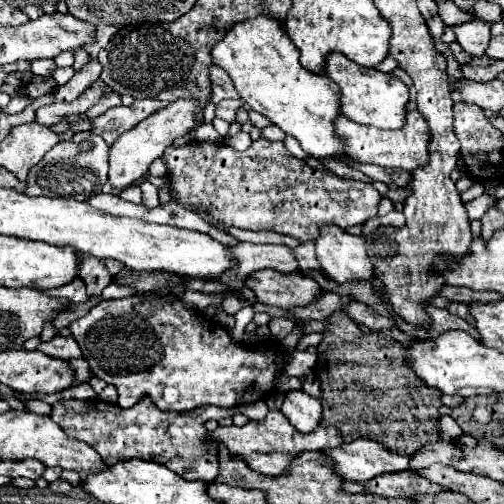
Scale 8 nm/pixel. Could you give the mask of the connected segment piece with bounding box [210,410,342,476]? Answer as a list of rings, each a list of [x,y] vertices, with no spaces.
[[[270,410],[264,420],[250,420],[244,426],[220,426],[218,430],[210,432],[210,436],[218,444],[224,442],[228,450],[240,456],[250,468],[268,476],[284,474],[286,466],[292,462],[292,458],[298,452],[336,448],[342,444],[342,436],[334,428],[316,428],[314,432],[308,432],[308,434],[298,432],[280,410]]]

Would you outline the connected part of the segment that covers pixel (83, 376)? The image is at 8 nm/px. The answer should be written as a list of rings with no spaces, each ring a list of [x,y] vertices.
[[[72,358],[72,360],[68,360],[68,364],[72,368],[76,386],[82,384],[82,382],[88,382],[92,378],[92,370],[90,370],[90,366],[88,366],[88,362],[84,358]]]

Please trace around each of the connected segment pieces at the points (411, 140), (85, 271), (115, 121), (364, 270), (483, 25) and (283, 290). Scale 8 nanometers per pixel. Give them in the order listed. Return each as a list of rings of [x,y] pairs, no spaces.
[[[418,110],[406,112],[406,124],[398,130],[380,130],[370,126],[360,126],[350,122],[346,116],[336,116],[334,130],[342,140],[346,154],[360,164],[378,164],[384,168],[402,168],[412,172],[416,166],[424,166],[428,162],[428,126]]]
[[[90,256],[82,258],[78,276],[86,284],[88,298],[100,298],[102,290],[110,284],[110,278],[112,278],[110,272],[104,268],[104,260],[102,258],[90,258]]]
[[[151,98],[143,100],[134,100],[132,106],[114,106],[102,116],[94,118],[92,132],[100,134],[108,146],[116,142],[116,138],[136,124],[140,124],[144,118],[148,118],[154,110],[159,110],[168,105],[168,102],[154,100]]]
[[[324,224],[320,226],[314,244],[318,264],[338,284],[356,278],[374,278],[362,236],[352,236],[336,224]]]
[[[472,20],[460,26],[452,26],[456,40],[470,56],[484,56],[488,44],[490,44],[490,24],[484,20]]]
[[[256,270],[246,278],[246,288],[254,292],[254,296],[262,304],[278,306],[278,308],[292,308],[292,306],[306,306],[320,298],[322,290],[318,282],[300,272],[278,272],[278,270]]]

